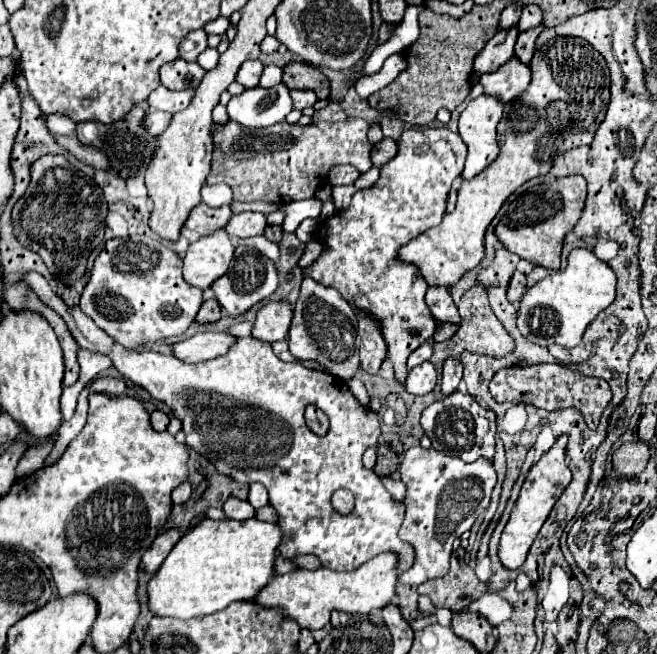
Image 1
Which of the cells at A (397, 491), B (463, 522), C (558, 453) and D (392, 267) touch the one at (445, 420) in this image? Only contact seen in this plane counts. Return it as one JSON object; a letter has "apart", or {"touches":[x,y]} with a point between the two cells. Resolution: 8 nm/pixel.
{"A":"apart","B":{"touches":[460,457]},"C":"apart","D":"apart"}

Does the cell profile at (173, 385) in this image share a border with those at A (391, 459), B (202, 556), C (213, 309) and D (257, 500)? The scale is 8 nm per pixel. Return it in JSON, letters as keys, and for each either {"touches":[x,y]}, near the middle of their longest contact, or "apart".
{"A":{"touches":[377,474]},"B":{"touches":[283,533]},"C":"apart","D":{"touches":[264,486]}}

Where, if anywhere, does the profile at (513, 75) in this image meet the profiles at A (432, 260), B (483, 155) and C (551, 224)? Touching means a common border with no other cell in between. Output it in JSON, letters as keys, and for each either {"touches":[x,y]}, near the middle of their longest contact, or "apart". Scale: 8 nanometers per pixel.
{"A":{"touches":[526,87]},"B":{"touches":[496,96]},"C":"apart"}

